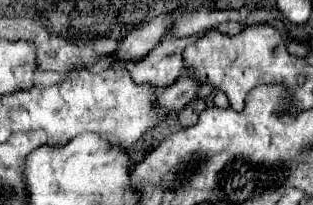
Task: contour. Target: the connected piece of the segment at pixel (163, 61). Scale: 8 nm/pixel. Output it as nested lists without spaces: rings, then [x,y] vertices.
[[[195,36],[163,40],[155,50],[139,60],[135,68],[131,68],[133,80],[139,84],[155,84],[157,88],[173,84],[183,70],[183,50],[195,40]]]

